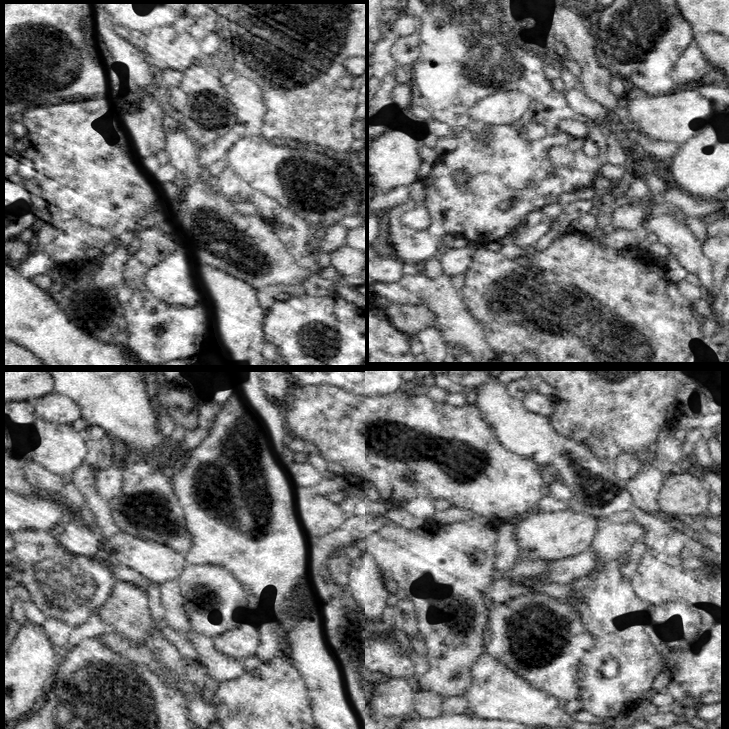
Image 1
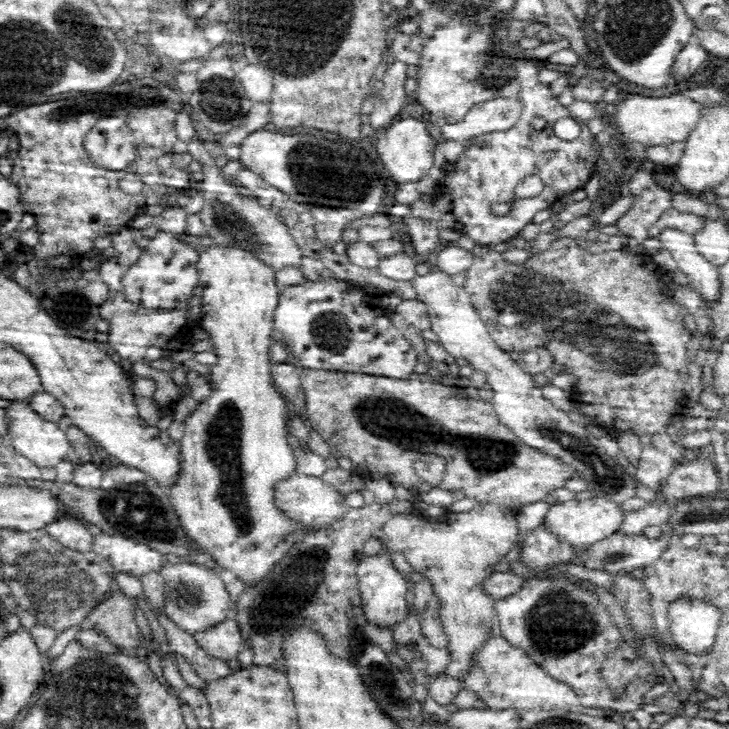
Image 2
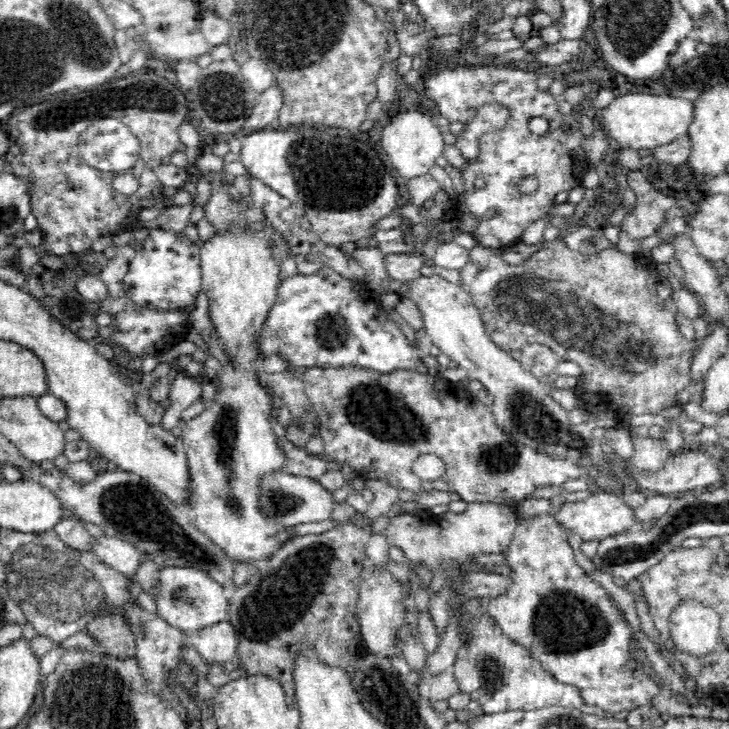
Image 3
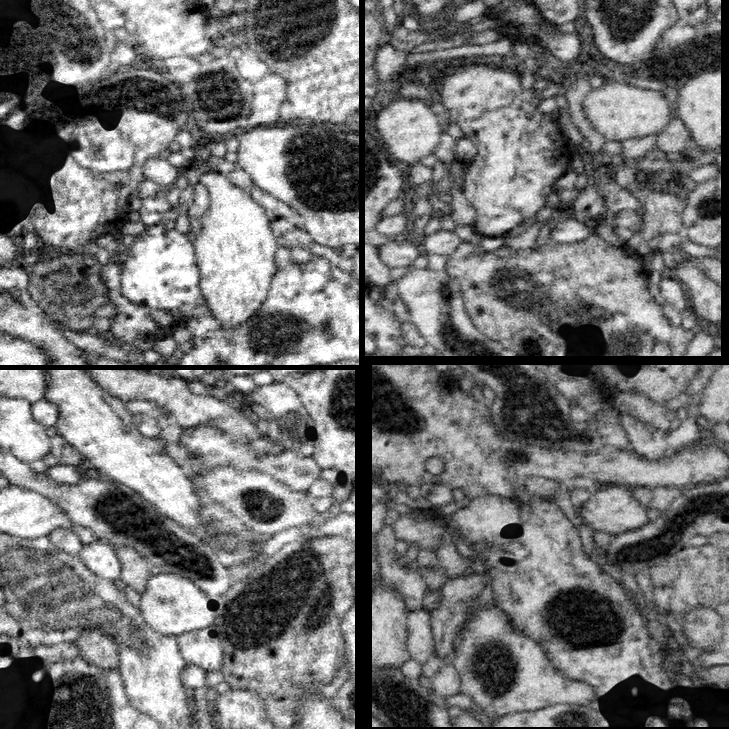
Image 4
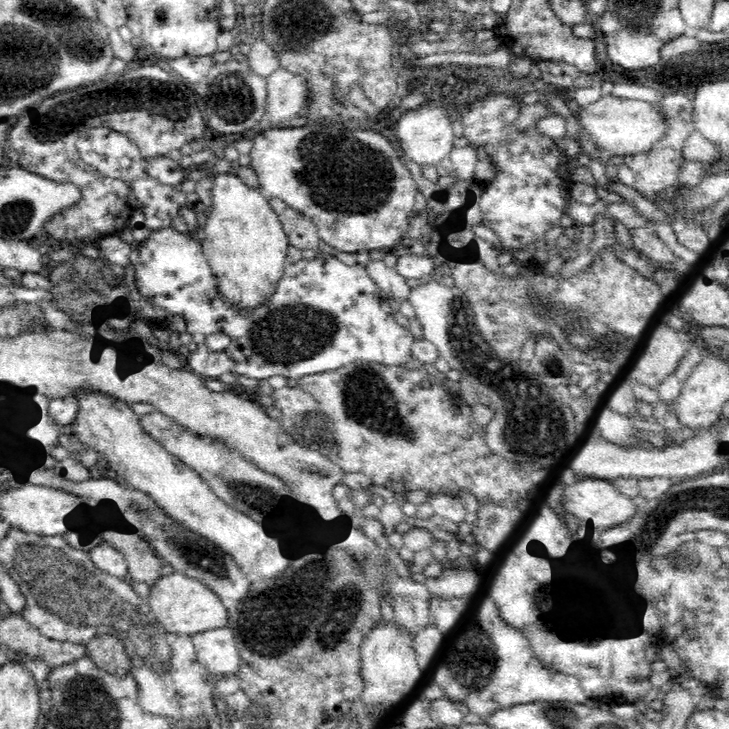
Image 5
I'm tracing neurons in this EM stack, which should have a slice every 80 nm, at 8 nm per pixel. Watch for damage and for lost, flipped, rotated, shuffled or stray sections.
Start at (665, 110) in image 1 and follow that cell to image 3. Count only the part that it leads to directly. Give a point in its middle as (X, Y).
(639, 120)

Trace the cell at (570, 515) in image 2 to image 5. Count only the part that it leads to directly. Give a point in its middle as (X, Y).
(597, 503)

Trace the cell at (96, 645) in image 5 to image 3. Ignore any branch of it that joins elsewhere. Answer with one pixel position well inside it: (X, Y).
(111, 631)

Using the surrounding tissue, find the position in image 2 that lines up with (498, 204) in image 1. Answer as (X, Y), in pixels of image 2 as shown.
(500, 205)

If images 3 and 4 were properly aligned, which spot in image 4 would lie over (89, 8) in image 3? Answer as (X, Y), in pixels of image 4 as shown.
(83, 8)

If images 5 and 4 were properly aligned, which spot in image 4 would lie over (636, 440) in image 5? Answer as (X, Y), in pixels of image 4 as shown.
(654, 445)

